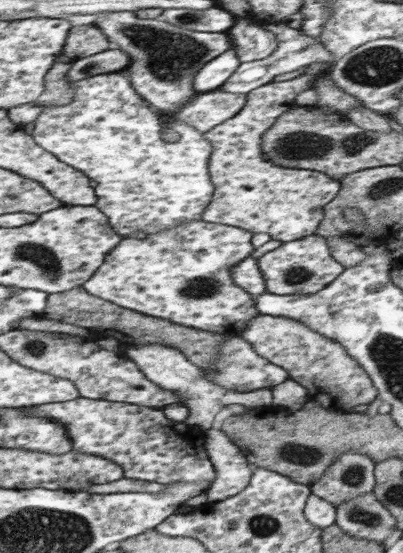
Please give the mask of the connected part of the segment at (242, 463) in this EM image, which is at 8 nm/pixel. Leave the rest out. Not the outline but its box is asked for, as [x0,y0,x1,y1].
[205,428,252,503]

